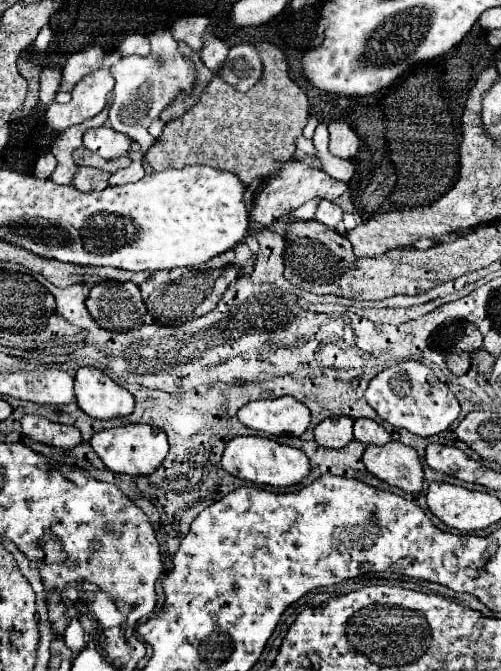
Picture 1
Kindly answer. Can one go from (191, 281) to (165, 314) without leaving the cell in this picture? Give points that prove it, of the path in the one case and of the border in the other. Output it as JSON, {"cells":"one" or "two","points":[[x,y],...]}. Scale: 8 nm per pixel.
{"cells":"one","points":[[165,313]]}

